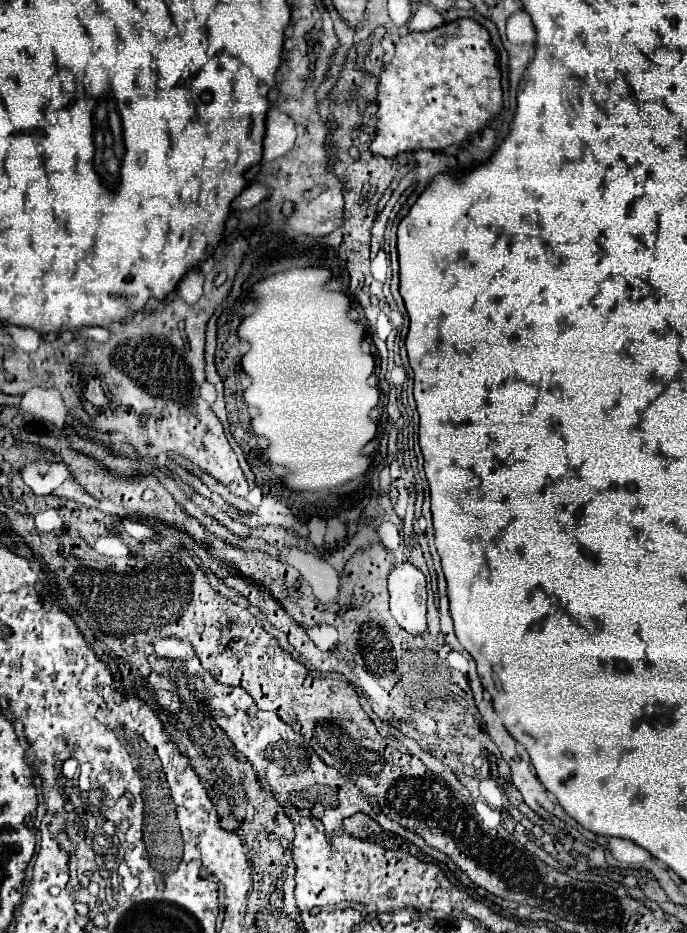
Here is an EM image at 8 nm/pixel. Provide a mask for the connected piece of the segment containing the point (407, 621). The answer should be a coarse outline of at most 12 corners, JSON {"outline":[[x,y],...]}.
{"outline":[[403,562],[387,582],[393,618],[409,634],[427,628],[423,572]]}

